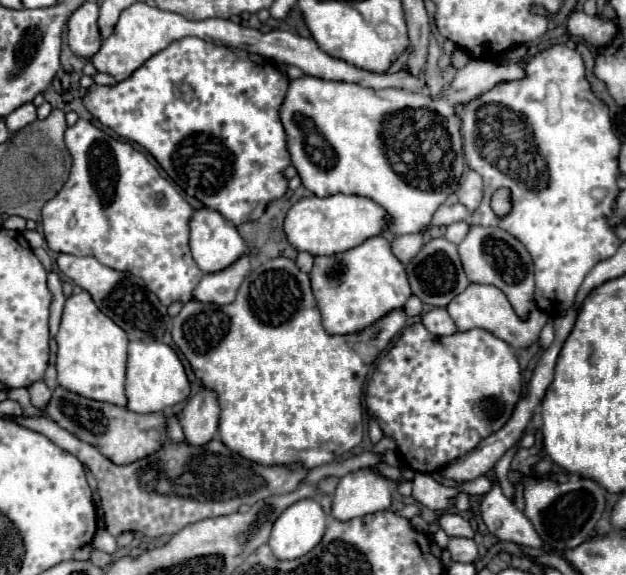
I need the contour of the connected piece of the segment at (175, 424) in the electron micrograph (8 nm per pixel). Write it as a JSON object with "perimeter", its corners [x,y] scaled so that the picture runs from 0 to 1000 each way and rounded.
{"perimeter":[[[280,722],[267,725],[267,753],[270,753],[270,763],[280,767],[280,770],[286,770],[286,767],[296,763],[292,750],[289,750],[289,739],[286,739],[286,732],[283,732]]]}

